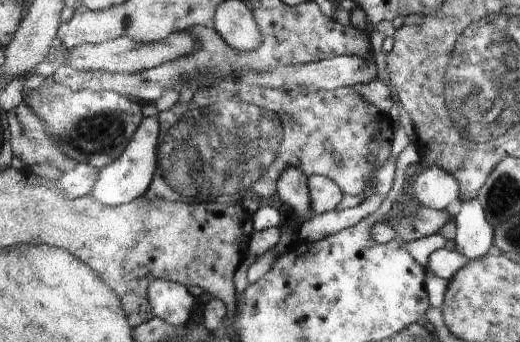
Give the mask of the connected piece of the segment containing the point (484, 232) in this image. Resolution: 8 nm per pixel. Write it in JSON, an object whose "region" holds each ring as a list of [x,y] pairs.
{"region":[[[475,199],[462,201],[456,222],[455,250],[468,259],[478,259],[492,252],[494,228],[487,222],[481,203]]]}

